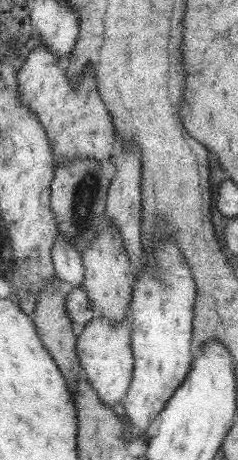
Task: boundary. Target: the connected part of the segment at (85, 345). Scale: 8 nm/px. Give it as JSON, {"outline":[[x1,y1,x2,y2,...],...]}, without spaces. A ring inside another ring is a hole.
{"outline":[[101,315,86,323,75,337,75,352,83,371,83,377,102,403,110,407,126,395,133,368,133,355,129,346,129,323,124,318,118,323,110,323]]}

